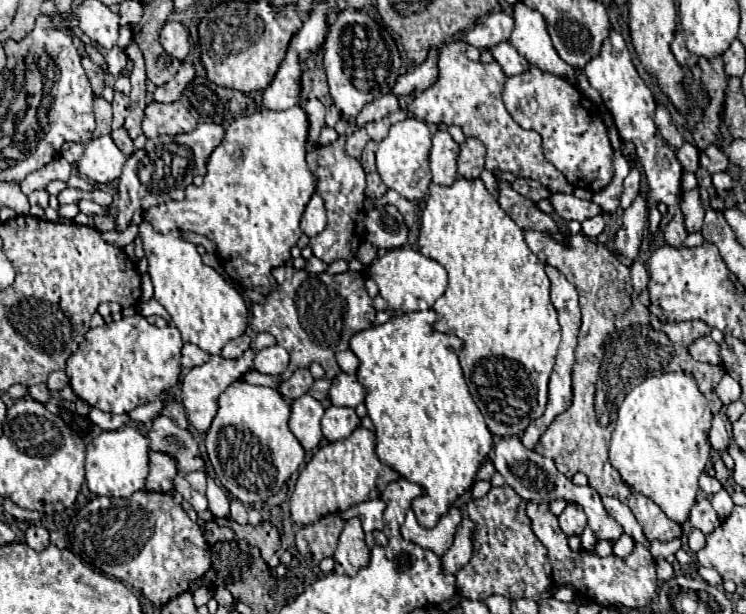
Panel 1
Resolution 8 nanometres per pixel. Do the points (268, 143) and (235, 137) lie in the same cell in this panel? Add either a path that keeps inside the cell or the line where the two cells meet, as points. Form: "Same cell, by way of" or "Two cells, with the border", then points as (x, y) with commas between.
Same cell, by way of (252, 137)

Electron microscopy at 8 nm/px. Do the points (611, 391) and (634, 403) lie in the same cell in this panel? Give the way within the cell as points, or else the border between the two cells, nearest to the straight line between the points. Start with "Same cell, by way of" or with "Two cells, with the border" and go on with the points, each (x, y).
Two cells, with the border (609, 452), (609, 442), (612, 439), (612, 433), (617, 423), (617, 412), (620, 405), (624, 402), (626, 395), (647, 378), (679, 372)

